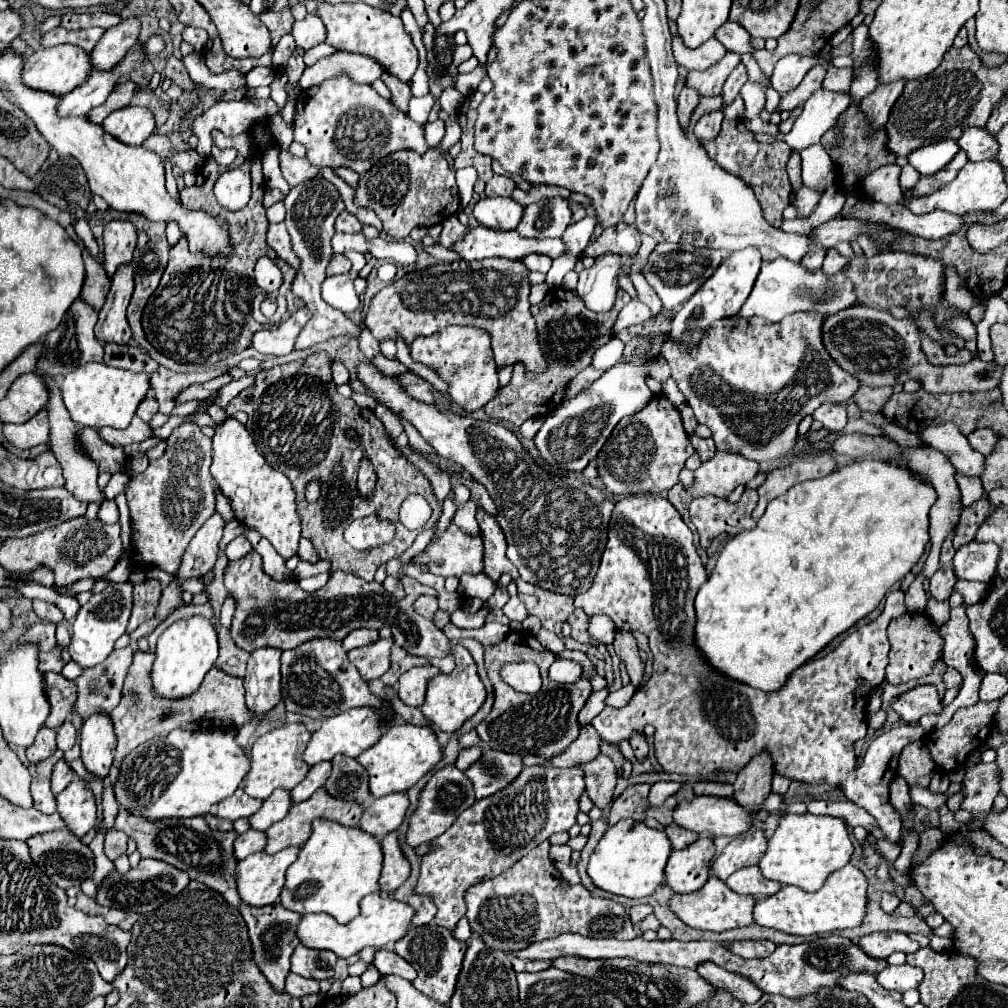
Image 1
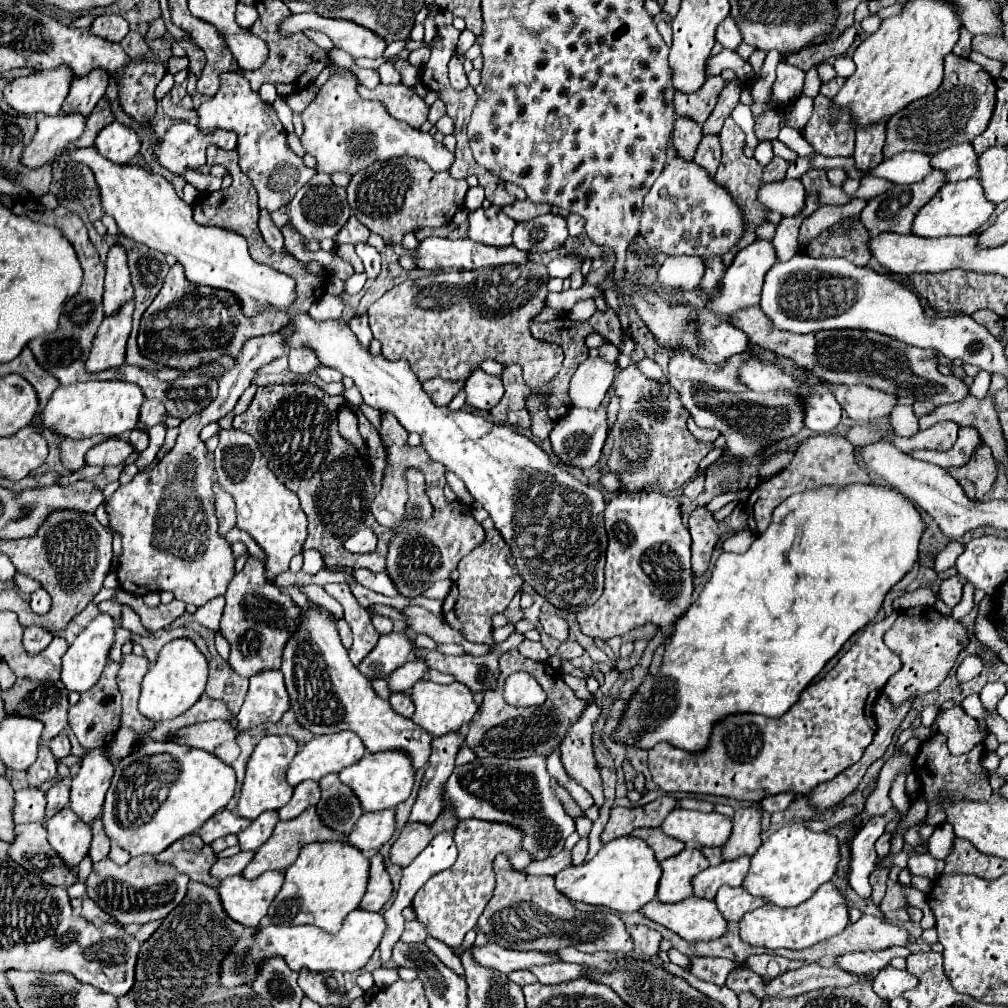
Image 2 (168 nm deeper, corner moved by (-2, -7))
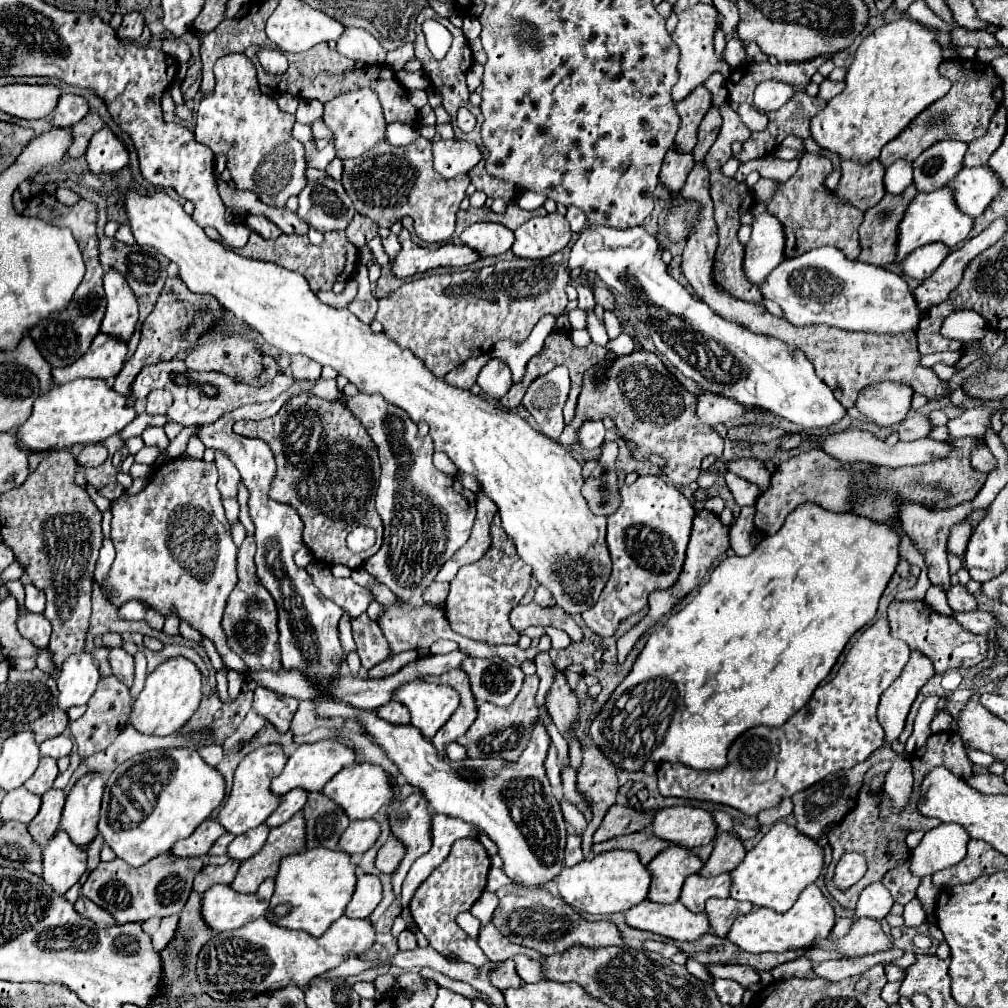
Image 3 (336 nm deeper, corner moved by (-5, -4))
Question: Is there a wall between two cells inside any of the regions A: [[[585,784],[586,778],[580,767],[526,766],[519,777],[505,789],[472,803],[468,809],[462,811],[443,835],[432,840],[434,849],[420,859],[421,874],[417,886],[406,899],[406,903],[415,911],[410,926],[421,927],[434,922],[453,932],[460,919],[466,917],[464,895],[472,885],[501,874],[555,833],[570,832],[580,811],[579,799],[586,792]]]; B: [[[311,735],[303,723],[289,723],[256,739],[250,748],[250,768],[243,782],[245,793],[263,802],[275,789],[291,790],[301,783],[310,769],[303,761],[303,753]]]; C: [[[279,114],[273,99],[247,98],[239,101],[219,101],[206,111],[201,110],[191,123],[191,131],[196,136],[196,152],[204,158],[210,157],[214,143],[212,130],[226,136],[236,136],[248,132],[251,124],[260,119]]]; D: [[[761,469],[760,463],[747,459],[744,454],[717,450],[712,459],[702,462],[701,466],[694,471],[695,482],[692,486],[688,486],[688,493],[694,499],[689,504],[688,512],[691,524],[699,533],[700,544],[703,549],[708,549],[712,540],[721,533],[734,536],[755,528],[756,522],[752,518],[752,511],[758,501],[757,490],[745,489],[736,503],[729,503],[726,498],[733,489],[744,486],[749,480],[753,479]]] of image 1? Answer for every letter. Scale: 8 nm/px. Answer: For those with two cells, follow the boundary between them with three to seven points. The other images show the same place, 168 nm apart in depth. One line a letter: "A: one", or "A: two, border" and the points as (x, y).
A: two, border (412, 894), (424, 895), (434, 904), (436, 908), (434, 921)
B: one
C: one
D: two, border (694, 498), (710, 493), (725, 499)

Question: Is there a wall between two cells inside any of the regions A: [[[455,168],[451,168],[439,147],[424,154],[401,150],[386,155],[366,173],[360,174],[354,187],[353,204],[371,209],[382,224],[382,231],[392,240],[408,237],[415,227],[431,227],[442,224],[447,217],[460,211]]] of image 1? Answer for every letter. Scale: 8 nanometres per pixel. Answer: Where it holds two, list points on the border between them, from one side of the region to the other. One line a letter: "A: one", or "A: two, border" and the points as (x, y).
A: one

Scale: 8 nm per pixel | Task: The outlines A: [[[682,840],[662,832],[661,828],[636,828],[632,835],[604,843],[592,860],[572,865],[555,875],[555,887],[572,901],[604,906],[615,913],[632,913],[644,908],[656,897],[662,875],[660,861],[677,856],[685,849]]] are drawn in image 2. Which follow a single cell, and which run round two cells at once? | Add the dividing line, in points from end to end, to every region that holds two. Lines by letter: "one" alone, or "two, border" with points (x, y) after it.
A: two, border (632, 835), (640, 837), (653, 850), (659, 861)

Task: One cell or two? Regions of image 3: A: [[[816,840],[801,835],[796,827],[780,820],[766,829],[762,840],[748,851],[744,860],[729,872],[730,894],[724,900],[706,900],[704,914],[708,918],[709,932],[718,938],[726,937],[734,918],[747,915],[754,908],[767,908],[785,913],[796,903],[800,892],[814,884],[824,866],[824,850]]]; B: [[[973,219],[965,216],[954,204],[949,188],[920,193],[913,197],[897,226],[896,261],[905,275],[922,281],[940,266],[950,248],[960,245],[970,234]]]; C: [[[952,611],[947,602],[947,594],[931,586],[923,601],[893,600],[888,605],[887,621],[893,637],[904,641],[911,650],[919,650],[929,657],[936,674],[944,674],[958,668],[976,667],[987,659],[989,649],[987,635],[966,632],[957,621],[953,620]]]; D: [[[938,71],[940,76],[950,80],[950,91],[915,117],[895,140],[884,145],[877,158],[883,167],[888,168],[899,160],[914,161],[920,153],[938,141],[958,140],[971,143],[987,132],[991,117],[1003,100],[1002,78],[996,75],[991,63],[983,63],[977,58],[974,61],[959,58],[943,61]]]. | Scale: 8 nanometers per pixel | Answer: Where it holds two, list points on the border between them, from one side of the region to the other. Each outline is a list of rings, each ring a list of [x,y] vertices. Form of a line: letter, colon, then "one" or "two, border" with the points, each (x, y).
A: two, border (729, 897), (740, 901), (746, 900), (754, 907)
B: two, border (949, 248), (943, 243), (923, 244), (898, 263)
C: two, border (923, 601), (937, 612), (950, 616)
D: one

